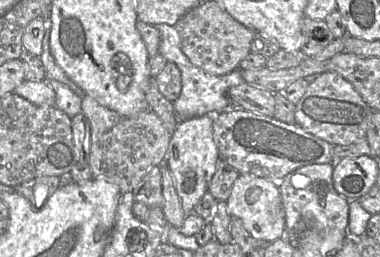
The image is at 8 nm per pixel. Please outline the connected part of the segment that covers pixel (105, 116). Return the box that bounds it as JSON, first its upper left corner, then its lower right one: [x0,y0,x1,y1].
[82,94,171,194]

